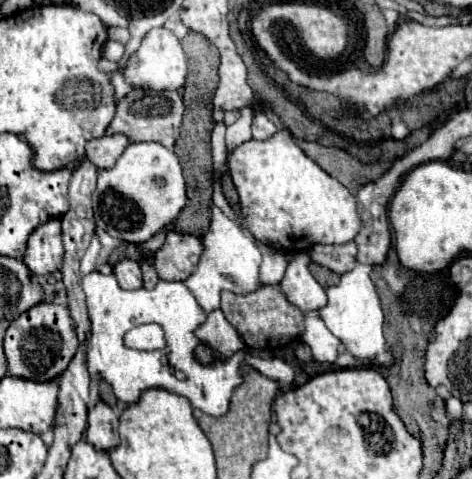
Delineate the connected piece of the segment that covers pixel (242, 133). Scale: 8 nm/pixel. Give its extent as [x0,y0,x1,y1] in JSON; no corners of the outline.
[226,105,254,149]

